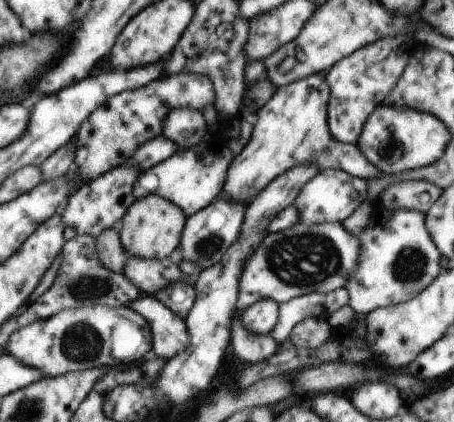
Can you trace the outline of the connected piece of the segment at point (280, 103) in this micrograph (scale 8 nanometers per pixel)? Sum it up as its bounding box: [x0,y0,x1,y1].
[218,73,384,206]

